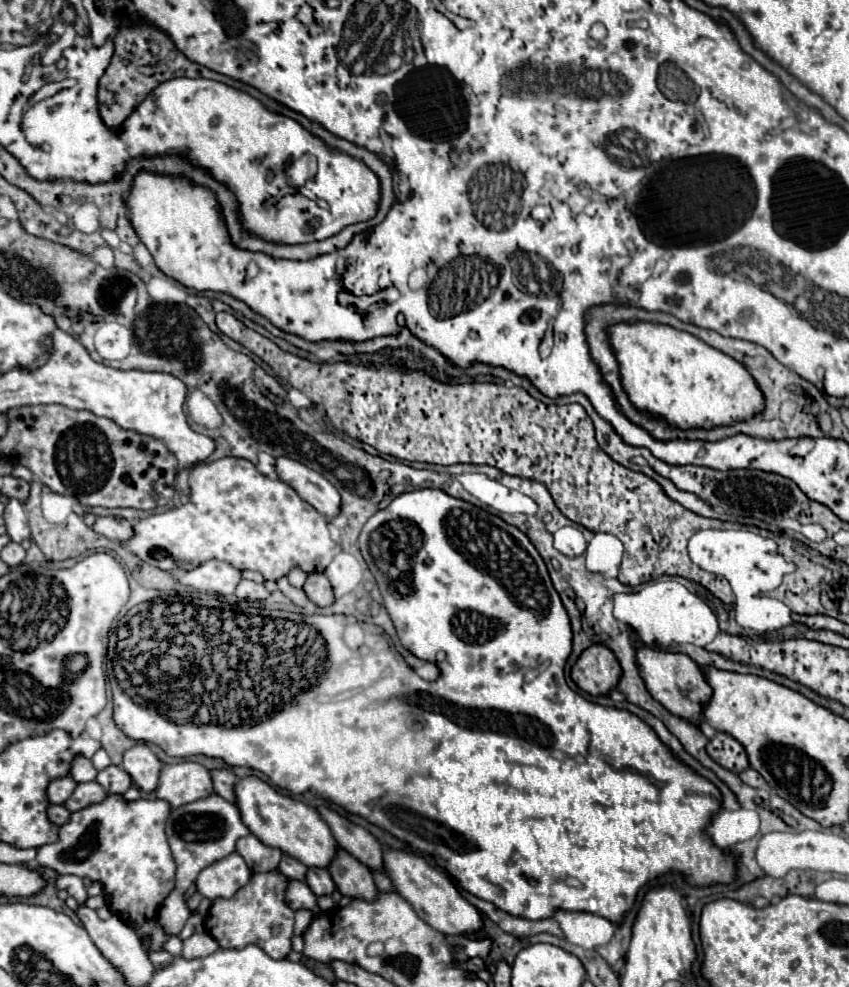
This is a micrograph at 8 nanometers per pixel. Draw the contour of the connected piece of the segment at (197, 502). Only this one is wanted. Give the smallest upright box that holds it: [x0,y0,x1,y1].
[123,458,341,580]

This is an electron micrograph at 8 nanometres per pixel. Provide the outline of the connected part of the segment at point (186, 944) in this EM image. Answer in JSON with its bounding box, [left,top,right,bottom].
[183,932,219,958]

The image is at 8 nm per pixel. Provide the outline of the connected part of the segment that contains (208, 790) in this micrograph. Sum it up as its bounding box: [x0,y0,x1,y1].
[151,760,213,808]

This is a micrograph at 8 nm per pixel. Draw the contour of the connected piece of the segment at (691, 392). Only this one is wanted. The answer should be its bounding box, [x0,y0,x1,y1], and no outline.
[611,322,763,428]

